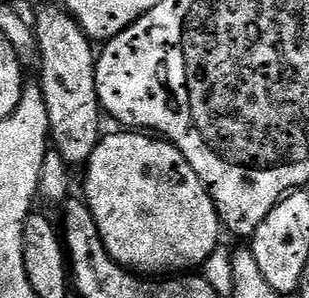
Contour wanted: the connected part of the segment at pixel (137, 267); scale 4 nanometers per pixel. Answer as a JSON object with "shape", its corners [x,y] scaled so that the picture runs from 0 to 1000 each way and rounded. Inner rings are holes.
{"shape":[[[472,443],[395,446],[408,450],[346,446],[320,463],[272,560],[272,674],[311,738],[311,765],[350,859],[450,926],[576,926],[592,913],[638,909],[712,822],[706,701],[663,617],[634,577],[621,577],[621,550],[595,537],[553,477],[515,470]]]}

